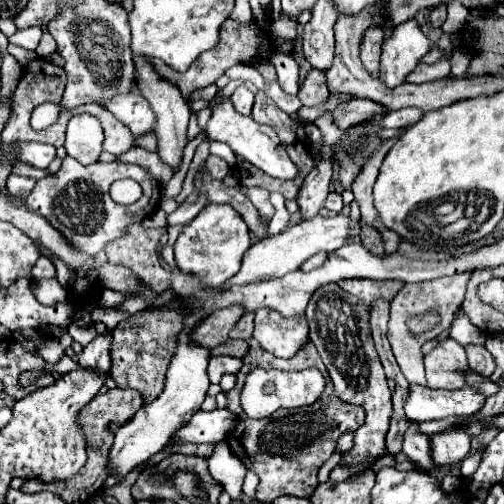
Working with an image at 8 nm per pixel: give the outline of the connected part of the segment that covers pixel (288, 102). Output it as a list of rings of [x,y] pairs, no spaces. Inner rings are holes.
[[[267,81],[265,83],[265,93],[275,102],[275,104],[287,114],[297,112],[302,104],[297,96],[287,95],[277,81]]]

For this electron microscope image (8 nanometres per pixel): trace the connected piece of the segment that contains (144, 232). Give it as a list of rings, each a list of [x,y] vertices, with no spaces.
[[[133,225],[127,237],[113,241],[105,249],[111,263],[129,267],[155,293],[167,291],[171,281],[171,273],[163,269],[157,255],[161,233],[161,229],[145,229],[143,225]]]

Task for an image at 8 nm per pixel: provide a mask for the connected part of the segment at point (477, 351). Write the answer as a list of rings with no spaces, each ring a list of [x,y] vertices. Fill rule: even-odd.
[[[467,345],[465,347],[467,357],[469,357],[469,369],[485,379],[495,371],[495,359],[493,355],[485,349],[485,345]]]

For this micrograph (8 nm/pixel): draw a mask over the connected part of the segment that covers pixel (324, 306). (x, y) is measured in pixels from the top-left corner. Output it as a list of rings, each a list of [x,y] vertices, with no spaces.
[[[327,283],[313,293],[305,317],[311,329],[311,343],[317,347],[325,367],[329,369],[335,393],[339,399],[363,407],[367,415],[365,425],[355,431],[355,447],[347,453],[351,457],[347,465],[371,461],[373,457],[383,455],[385,433],[389,429],[391,417],[391,391],[387,387],[387,377],[371,337],[367,307],[357,297],[351,297],[347,291],[343,291],[337,283]]]

